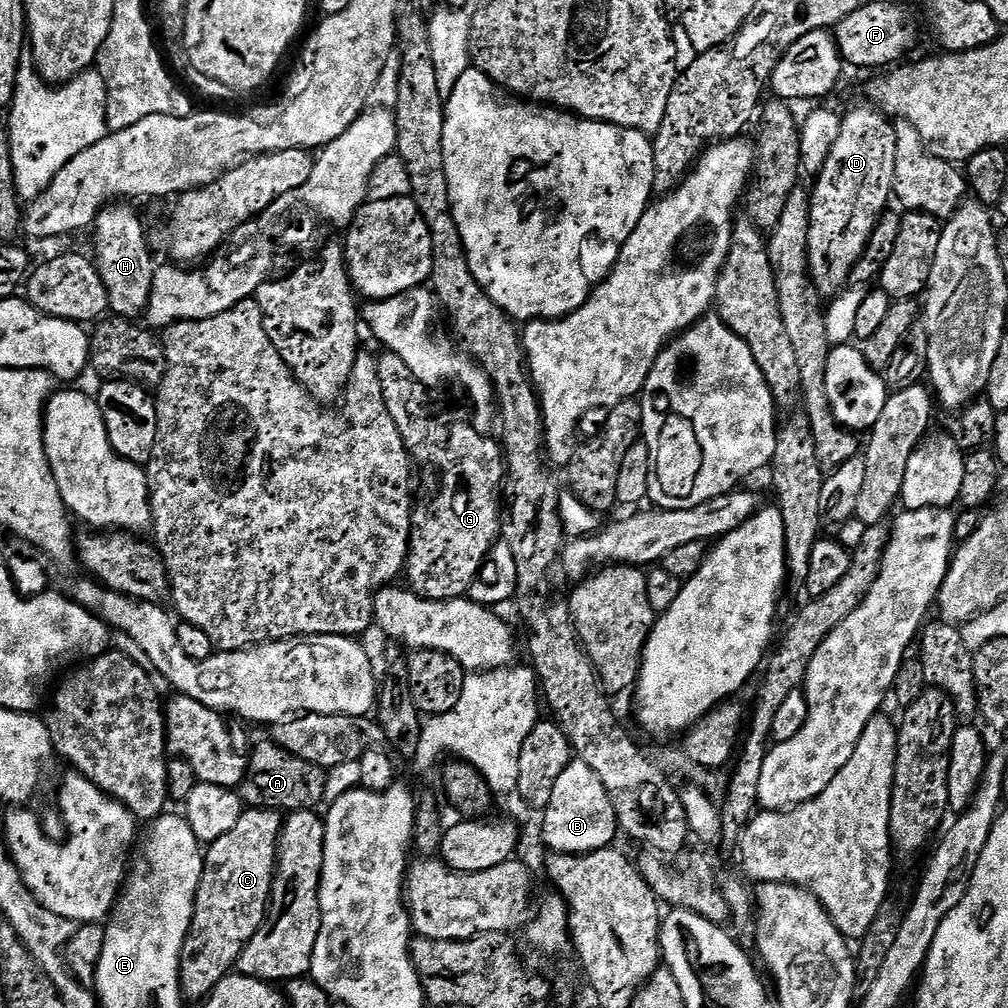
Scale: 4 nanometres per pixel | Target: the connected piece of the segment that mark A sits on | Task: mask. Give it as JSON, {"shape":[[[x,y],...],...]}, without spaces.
{"shape":[[[264,738],[248,760],[248,773],[238,787],[238,795],[248,808],[270,808],[288,814],[310,812],[325,803],[327,776],[325,769],[290,754],[285,748],[272,743],[271,739]]]}

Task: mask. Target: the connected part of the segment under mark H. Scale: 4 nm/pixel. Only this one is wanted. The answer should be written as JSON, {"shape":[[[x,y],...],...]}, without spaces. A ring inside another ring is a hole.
{"shape":[[[116,202],[96,213],[96,233],[92,236],[96,243],[94,263],[106,288],[111,315],[116,318],[136,318],[148,306],[154,263],[152,264],[152,252],[144,238],[144,226],[140,222],[139,214],[124,204],[127,203]]]}

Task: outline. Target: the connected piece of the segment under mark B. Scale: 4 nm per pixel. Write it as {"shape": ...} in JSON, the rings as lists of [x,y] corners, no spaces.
{"shape":[[[574,758],[555,782],[554,794],[551,795],[542,816],[544,840],[552,852],[576,855],[596,852],[598,849],[611,847],[619,833],[619,824],[609,792],[598,774],[579,758]]]}

